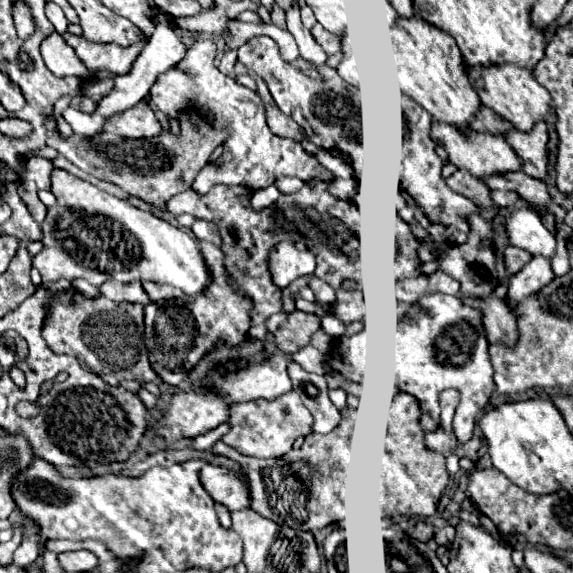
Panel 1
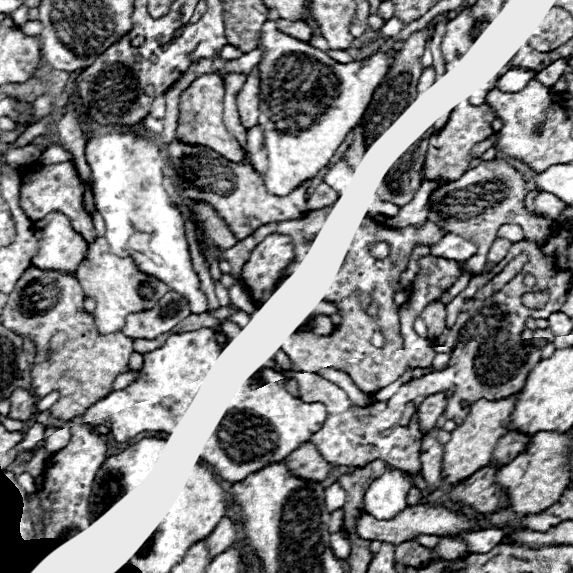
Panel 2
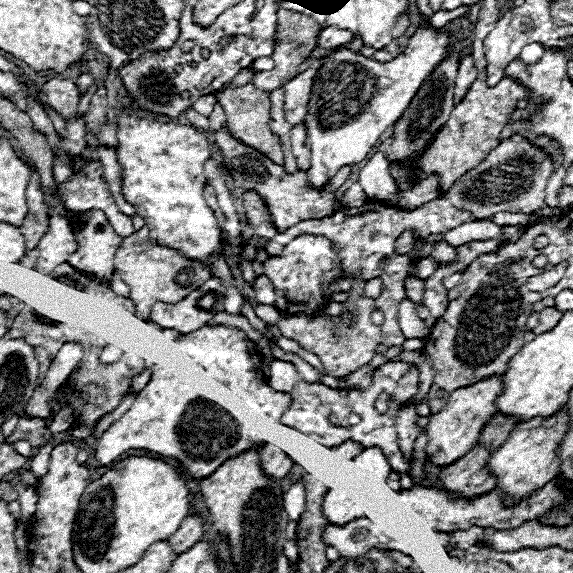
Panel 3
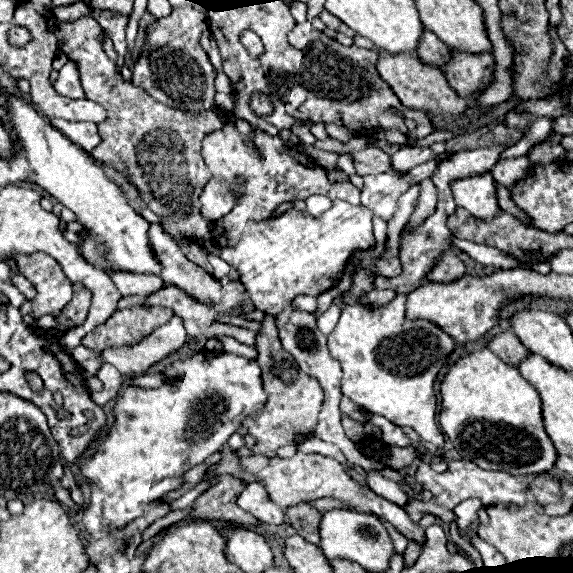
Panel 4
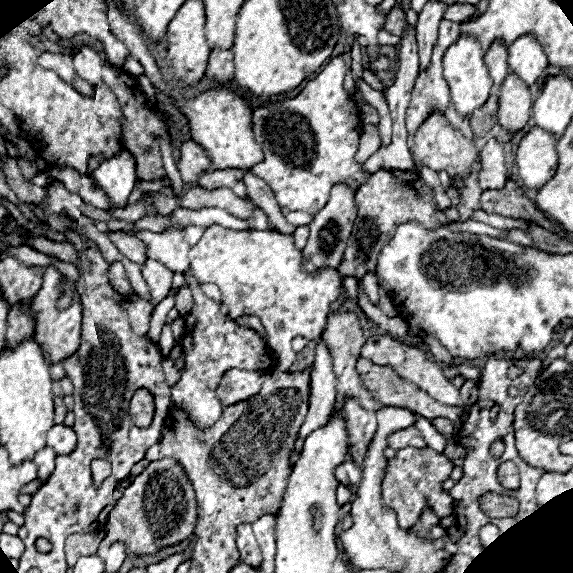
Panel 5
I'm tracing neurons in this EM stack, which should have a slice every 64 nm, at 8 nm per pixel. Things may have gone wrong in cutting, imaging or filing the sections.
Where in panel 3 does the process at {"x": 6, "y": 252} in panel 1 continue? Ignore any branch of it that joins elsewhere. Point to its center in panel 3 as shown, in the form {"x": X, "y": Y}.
{"x": 355, "y": 1}

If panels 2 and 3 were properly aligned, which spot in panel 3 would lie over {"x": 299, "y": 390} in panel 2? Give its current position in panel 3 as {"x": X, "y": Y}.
{"x": 271, "y": 376}

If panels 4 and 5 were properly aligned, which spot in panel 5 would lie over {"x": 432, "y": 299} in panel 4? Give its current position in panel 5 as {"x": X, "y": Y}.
{"x": 226, "y": 145}

